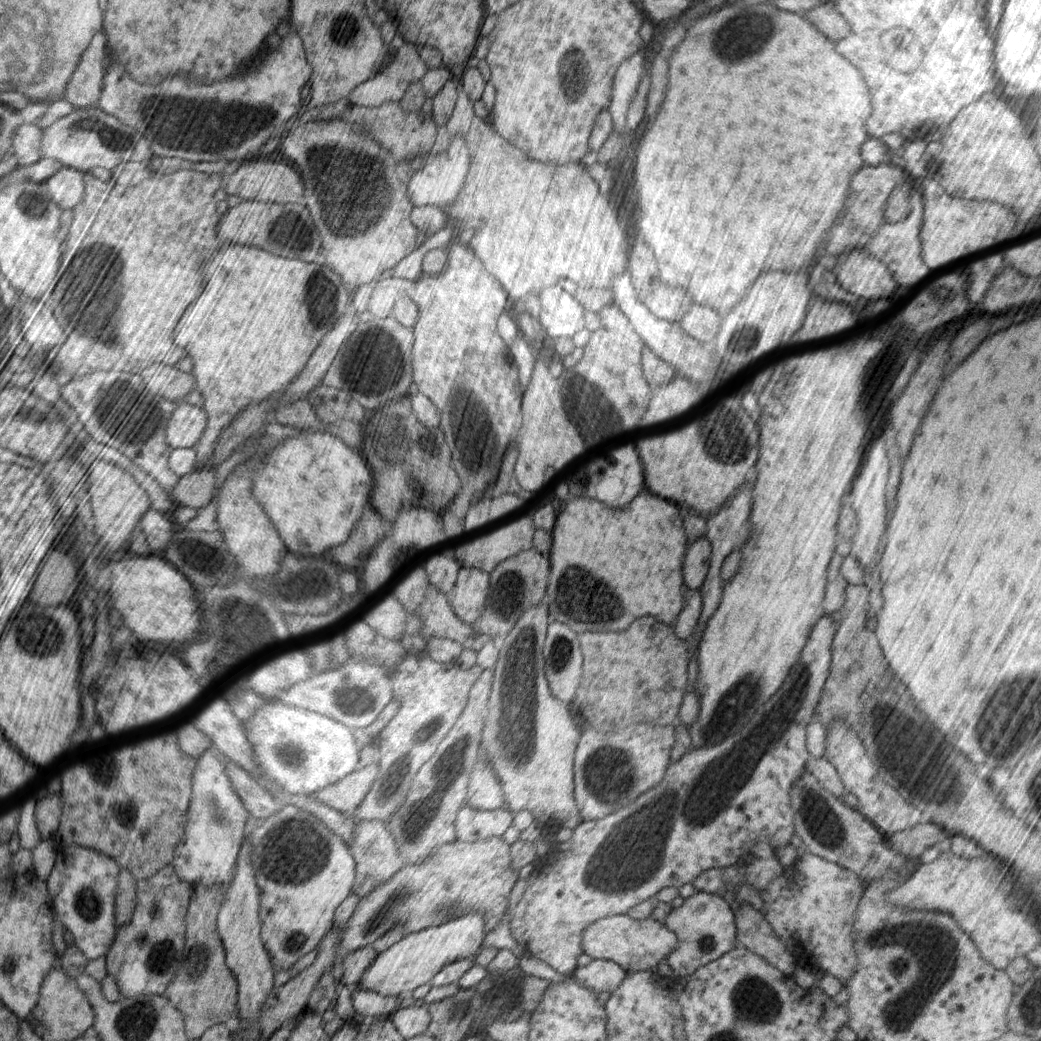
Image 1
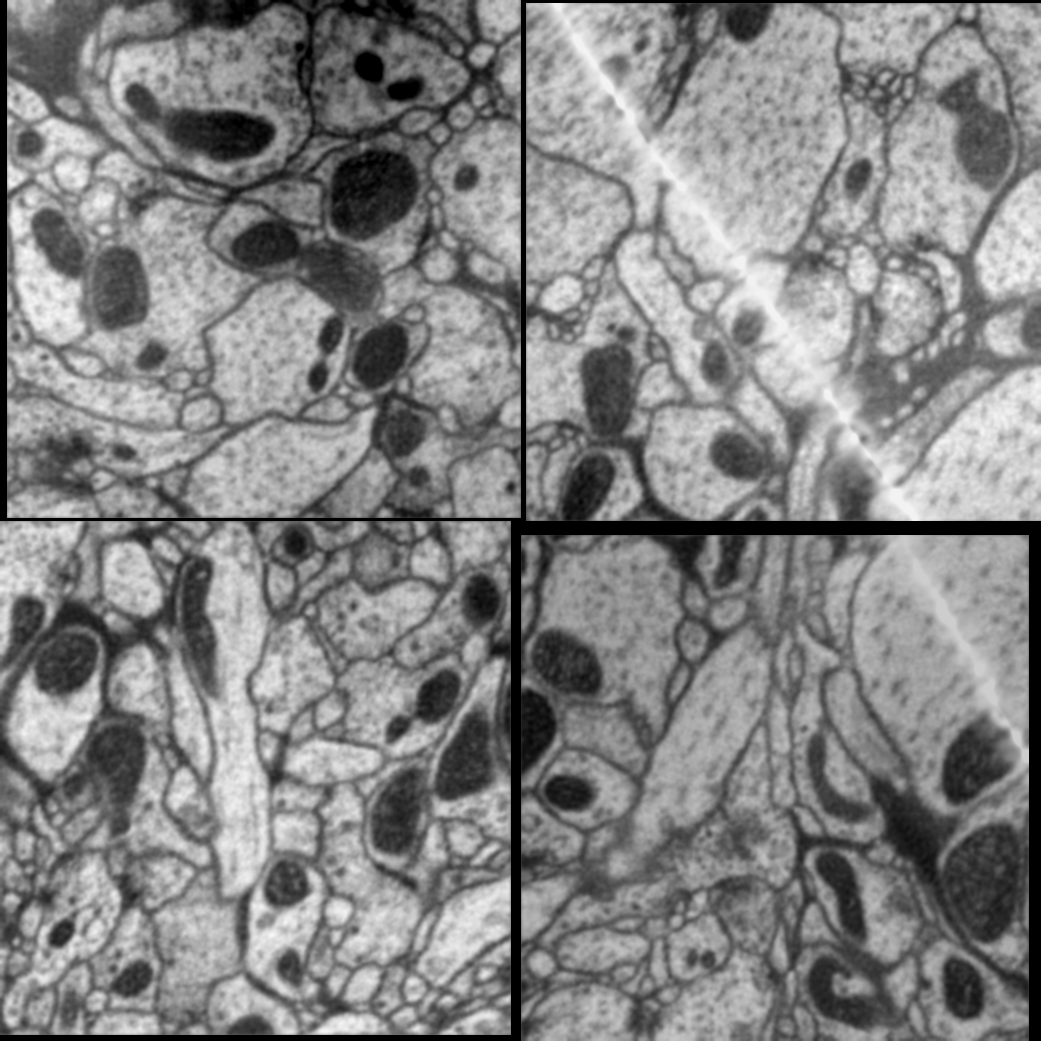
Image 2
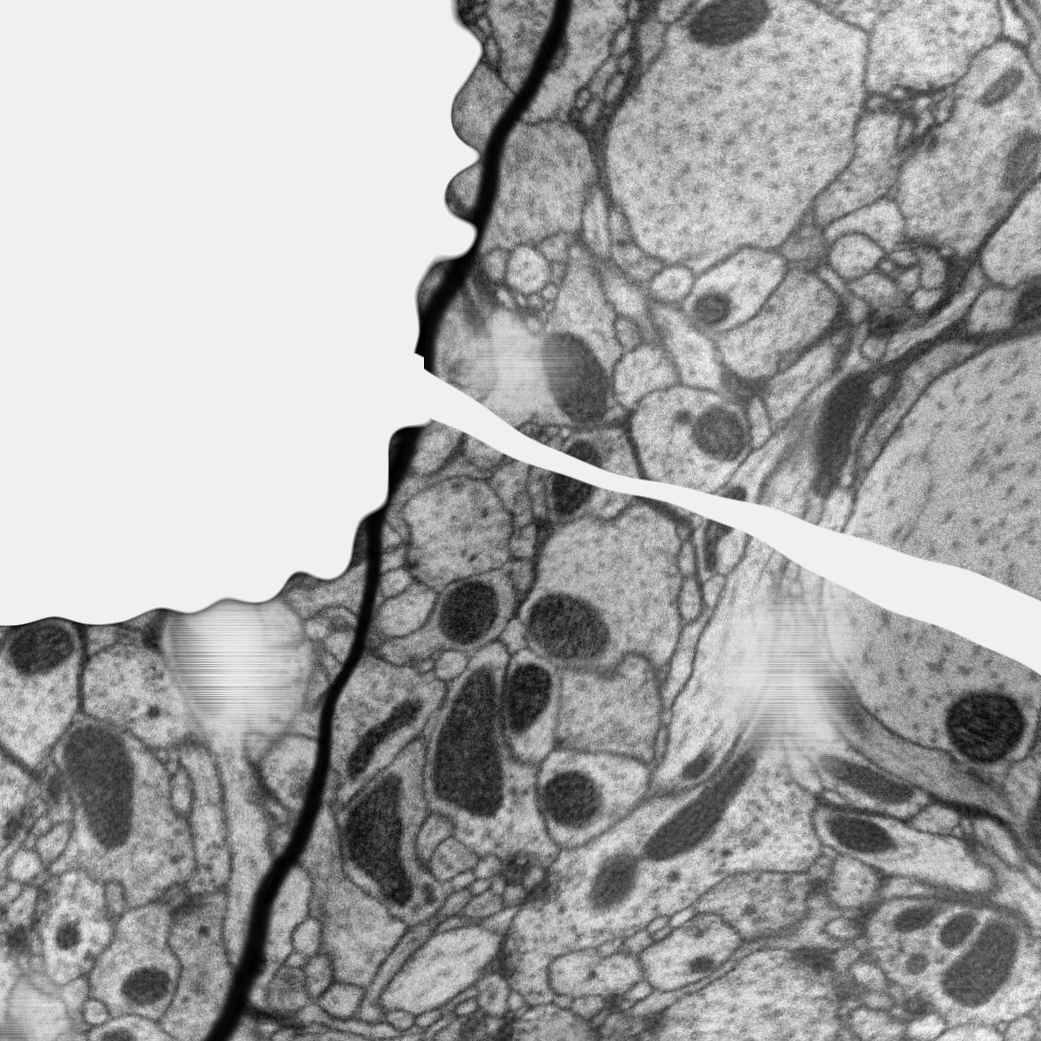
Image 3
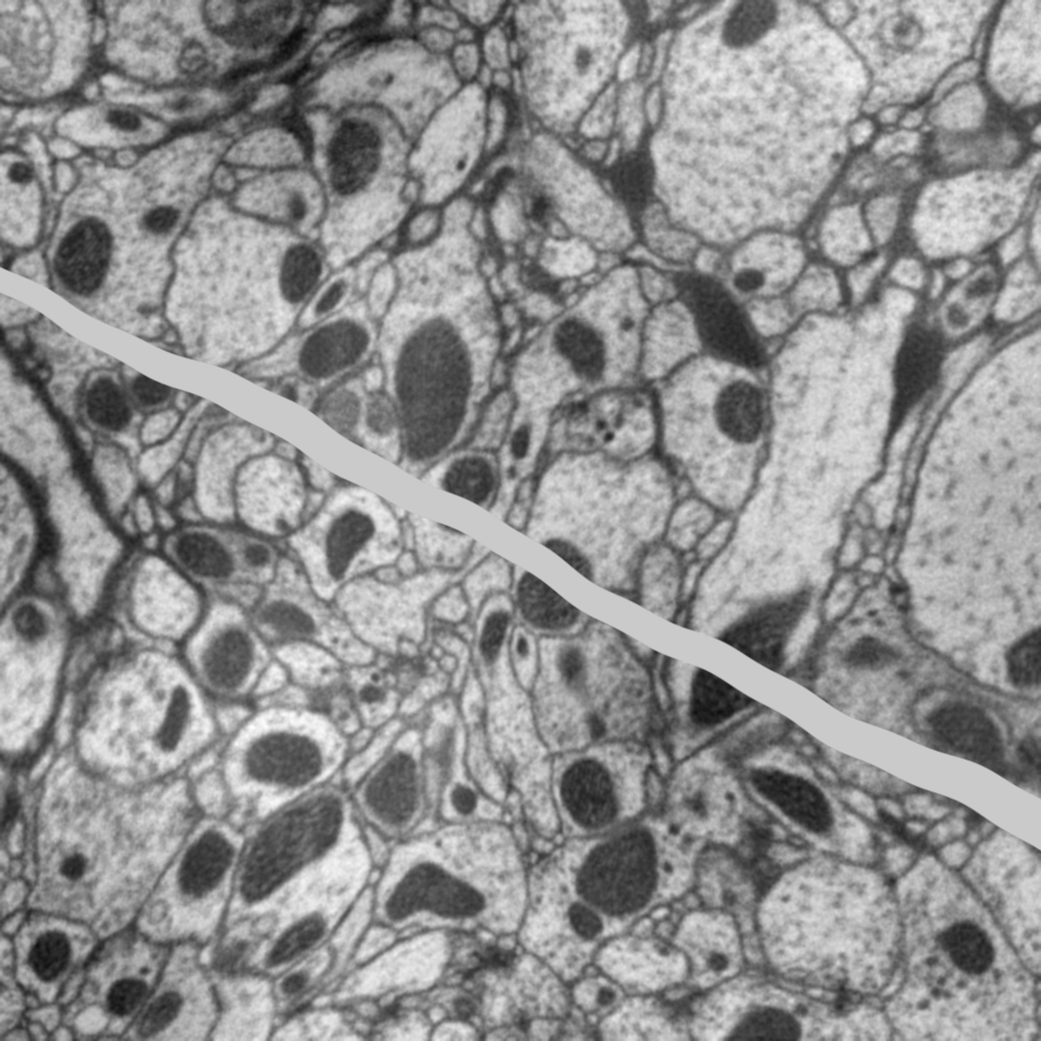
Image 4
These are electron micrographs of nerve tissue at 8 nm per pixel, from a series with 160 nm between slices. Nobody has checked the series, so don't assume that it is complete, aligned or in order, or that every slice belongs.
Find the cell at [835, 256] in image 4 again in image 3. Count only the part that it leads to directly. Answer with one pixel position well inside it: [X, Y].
[852, 255]

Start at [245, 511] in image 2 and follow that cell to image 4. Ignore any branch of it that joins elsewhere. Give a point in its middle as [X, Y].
[270, 492]

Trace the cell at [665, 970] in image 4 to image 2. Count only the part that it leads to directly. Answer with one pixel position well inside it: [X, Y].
[598, 950]

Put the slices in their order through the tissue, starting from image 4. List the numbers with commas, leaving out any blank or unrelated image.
4, 1, 3, 2

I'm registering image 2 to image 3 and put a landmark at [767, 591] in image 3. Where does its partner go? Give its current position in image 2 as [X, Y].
[780, 601]

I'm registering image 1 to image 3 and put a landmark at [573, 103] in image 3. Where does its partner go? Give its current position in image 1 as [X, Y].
[601, 144]

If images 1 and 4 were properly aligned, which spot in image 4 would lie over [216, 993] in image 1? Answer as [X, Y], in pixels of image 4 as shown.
[200, 1019]

